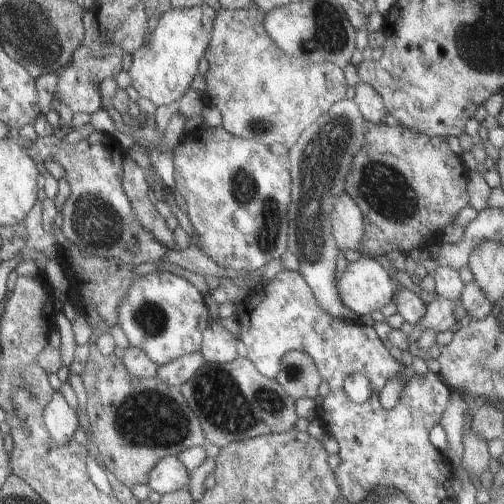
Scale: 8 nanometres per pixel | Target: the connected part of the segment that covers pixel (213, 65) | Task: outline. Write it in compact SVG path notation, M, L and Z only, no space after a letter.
M220 8L215 12L211 40L204 54L209 68L205 73L206 88L202 93L207 104L214 104L222 115L224 130L234 136L271 145L283 144L288 149L298 142L302 131L346 97L348 83L344 71L330 62L306 62L304 58L290 58L277 48L264 30L264 12L258 8L240 10Z

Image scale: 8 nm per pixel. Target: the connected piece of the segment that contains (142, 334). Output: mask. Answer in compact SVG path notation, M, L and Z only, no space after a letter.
M153 271L136 276L126 298L118 304L118 323L129 346L140 348L159 367L199 351L203 332L211 322L204 295L186 278L170 272Z

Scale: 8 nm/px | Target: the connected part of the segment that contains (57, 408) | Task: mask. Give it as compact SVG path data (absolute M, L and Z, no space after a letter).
M59 391L46 404L42 422L50 434L52 446L62 446L73 440L74 432L79 427L76 408L72 408Z

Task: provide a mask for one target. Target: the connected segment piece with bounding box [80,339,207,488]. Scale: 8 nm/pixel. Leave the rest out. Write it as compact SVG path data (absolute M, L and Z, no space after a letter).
M94 339L89 346L88 360L82 370L80 378L87 394L87 413L90 421L89 430L93 442L98 447L104 470L108 470L120 484L132 487L134 484L146 484L149 472L155 464L163 458L178 456L180 452L206 442L202 425L196 414L186 404L182 392L174 386L166 386L156 376L148 378L134 378L128 374L126 366L120 357L104 355L96 346Z

